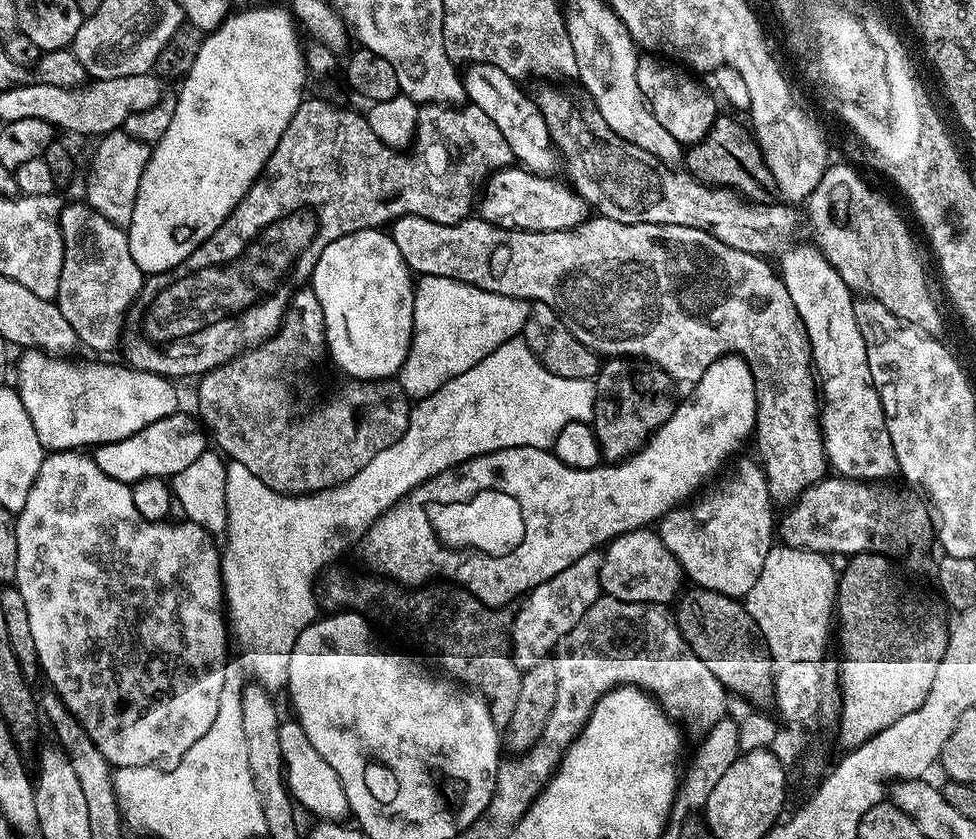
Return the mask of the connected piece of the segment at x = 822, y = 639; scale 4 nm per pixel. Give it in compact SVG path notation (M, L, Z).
M773 550L772 551L772 645L768 647L768 655L773 661L783 658L788 661L817 663L825 659L824 647L828 644L828 627L834 624L834 605L836 602L836 585L838 581L837 569L832 569L832 564L827 555L818 552L801 550Z

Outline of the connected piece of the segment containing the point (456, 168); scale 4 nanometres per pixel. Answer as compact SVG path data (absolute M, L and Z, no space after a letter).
M301 99L298 110L294 110L294 118L290 118L290 126L282 130L278 146L274 146L260 177L252 183L242 202L238 202L226 222L222 222L194 254L185 258L190 268L220 260L222 264L232 266L232 280L242 274L248 276L248 266L254 270L250 272L252 280L248 280L254 296L250 302L242 304L242 308L246 308L246 338L238 342L240 354L259 349L273 339L272 335L275 337L279 333L296 292L311 281L314 266L330 242L367 228L383 229L403 216L421 216L439 224L458 224L473 215L481 185L493 172L510 164L509 157L502 151L500 131L488 115L471 102L460 107L423 105L416 123L412 157L408 157L381 142L368 124L367 115L360 113L359 116L356 112L335 108L324 100L308 99Z

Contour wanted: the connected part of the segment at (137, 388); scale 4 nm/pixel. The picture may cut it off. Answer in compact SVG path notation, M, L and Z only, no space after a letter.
M29 348L27 350L21 351L20 365L16 368L16 389L22 398L24 407L26 408L27 414L30 415L30 420L34 425L34 430L38 436L38 440L42 442L44 448L47 451L73 451L99 446L101 444L118 442L122 439L126 439L149 424L160 420L166 415L172 415L178 410L177 398L176 398L176 388L175 384L169 377L161 376L159 380L156 377L160 375L159 372L147 372L146 375L140 376L140 380L136 380L136 373L140 370L131 366L125 366L123 363L120 364L75 364L72 358L61 358L56 354L49 354L47 352L40 351L39 348Z

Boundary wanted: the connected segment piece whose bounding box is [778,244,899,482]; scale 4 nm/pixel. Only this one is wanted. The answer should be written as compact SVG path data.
M812 244L789 247L779 261L778 274L811 342L813 367L823 396L821 428L824 450L831 469L845 479L868 482L894 476L899 471L897 456L889 431L885 429L881 398L873 385L866 346L854 317L854 292L847 277L840 275L822 250Z

